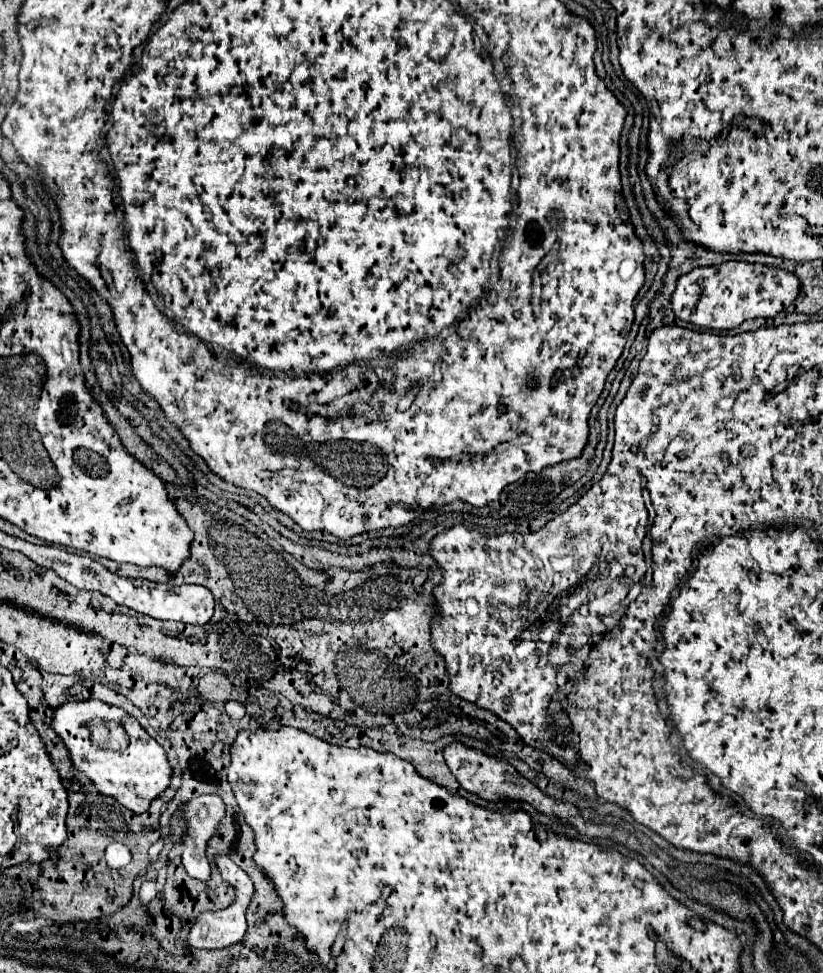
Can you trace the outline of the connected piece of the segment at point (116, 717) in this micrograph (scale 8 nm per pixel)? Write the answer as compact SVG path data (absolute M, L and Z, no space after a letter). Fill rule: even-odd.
M95 699L71 701L55 707L51 727L63 739L73 767L85 773L101 795L117 799L123 807L143 813L167 789L171 765L163 747L123 709Z

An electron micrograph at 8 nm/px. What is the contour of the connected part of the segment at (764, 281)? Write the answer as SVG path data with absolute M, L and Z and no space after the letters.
M725 261L721 265L695 267L677 279L677 289L671 297L671 309L677 319L707 327L707 329L735 329L747 319L773 317L795 301L799 293L799 279L785 271L747 261Z

